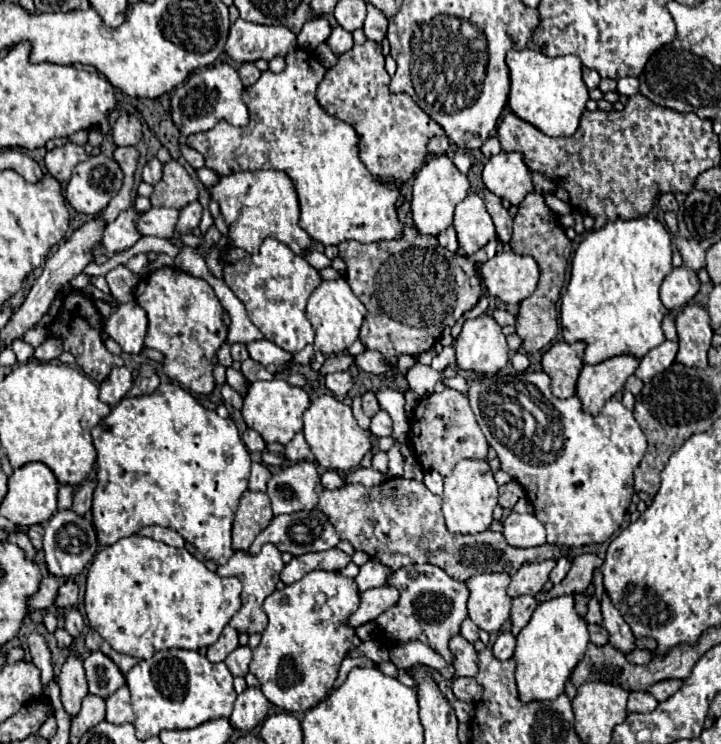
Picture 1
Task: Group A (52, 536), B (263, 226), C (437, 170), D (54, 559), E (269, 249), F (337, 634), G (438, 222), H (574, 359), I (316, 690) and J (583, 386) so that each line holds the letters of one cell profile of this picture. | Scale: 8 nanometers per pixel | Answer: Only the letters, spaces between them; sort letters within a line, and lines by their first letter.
A D
B
C G
E
F I
H
J

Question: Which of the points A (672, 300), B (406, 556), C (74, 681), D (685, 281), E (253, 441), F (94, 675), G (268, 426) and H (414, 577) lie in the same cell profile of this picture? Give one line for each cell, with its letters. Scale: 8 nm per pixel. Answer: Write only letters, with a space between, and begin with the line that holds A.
A D
B
C
E
F
G
H

